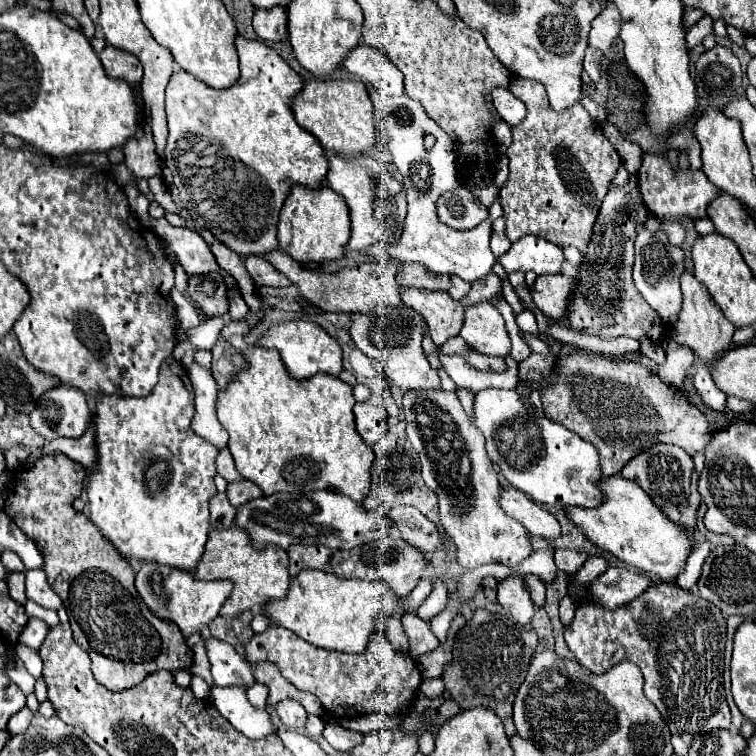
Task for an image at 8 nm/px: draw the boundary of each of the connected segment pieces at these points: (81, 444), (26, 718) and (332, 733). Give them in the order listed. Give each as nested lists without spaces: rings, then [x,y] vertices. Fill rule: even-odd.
[[[91,421],[91,425],[87,427],[87,431],[83,433],[83,437],[79,439],[55,439],[51,443],[47,443],[43,449],[39,451],[31,451],[31,455],[27,457],[27,467],[31,467],[37,457],[43,455],[53,455],[53,453],[63,453],[73,461],[79,461],[81,465],[93,469],[95,467],[95,459],[97,459],[97,451],[95,451],[95,425]]]
[[[23,707],[19,713],[15,713],[15,715],[9,719],[9,733],[11,733],[11,735],[23,733],[23,731],[29,727],[31,717],[33,717],[31,709],[29,709],[29,707]]]
[[[329,715],[325,719],[325,729],[323,729],[323,739],[335,747],[337,751],[351,751],[357,743],[363,741],[363,735],[351,729],[345,729],[339,725],[337,719],[333,719],[333,715]]]

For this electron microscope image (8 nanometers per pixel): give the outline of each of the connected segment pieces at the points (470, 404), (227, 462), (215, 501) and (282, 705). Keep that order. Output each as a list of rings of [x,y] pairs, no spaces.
[[[458,388],[457,389],[457,396],[460,400],[461,405],[465,409],[465,412],[472,416],[474,412],[474,397],[475,394],[469,393],[469,391],[465,388]]]
[[[221,449],[221,451],[219,451],[219,455],[217,455],[217,473],[219,473],[221,477],[225,477],[228,483],[243,479],[243,477],[237,473],[235,465],[233,465],[233,457],[231,457],[229,449]]]
[[[217,493],[215,497],[211,497],[209,511],[211,511],[211,527],[227,529],[233,525],[235,509],[233,509],[233,505],[229,505],[225,493]]]
[[[297,699],[279,701],[279,705],[275,705],[275,711],[281,717],[281,721],[291,727],[303,727],[305,717],[307,717],[307,711],[303,709],[303,705]]]

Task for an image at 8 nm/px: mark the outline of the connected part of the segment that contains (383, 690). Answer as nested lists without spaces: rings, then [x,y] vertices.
[[[269,625],[267,631],[263,631],[261,635],[253,635],[253,639],[245,645],[245,657],[251,663],[273,661],[299,691],[313,693],[321,701],[321,705],[337,717],[351,717],[355,713],[393,715],[407,711],[421,683],[417,663],[409,655],[393,649],[383,631],[375,631],[369,645],[371,651],[363,655],[327,651],[309,645],[289,629]]]

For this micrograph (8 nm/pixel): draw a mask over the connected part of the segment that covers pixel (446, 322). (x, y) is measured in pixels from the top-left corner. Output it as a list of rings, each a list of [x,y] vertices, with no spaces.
[[[403,289],[401,299],[405,305],[413,307],[425,317],[429,325],[429,337],[435,345],[443,345],[447,339],[459,335],[465,307],[459,301],[451,299],[447,293]]]

